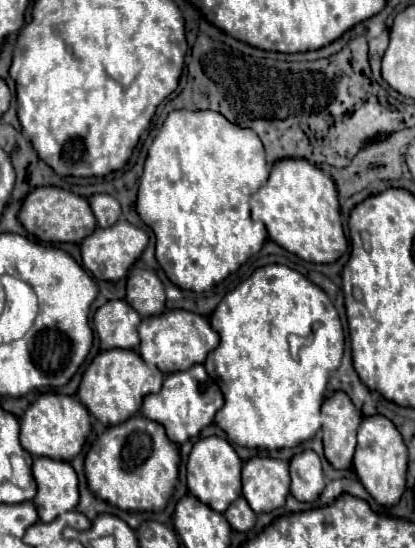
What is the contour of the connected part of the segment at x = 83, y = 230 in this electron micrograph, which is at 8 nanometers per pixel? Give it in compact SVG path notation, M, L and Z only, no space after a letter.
M42 186L32 190L22 202L18 218L30 234L34 234L40 242L50 244L80 244L86 236L90 236L96 230L96 218L88 200L56 186Z

